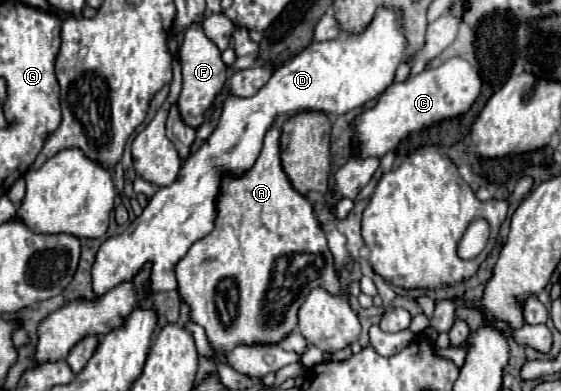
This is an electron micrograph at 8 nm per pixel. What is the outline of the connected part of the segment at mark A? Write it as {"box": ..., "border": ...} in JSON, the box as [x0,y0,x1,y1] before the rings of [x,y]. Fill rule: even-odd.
{"box":[176,127,340,353],"border":[[[272,127],[266,137],[264,137],[264,147],[254,163],[254,167],[244,173],[242,177],[238,179],[224,179],[222,181],[222,193],[220,193],[220,199],[218,199],[218,219],[216,219],[216,225],[214,225],[214,231],[208,233],[204,239],[196,241],[188,253],[178,261],[176,265],[176,279],[178,279],[178,293],[180,293],[180,301],[186,303],[190,307],[190,319],[198,325],[204,327],[206,331],[206,337],[208,337],[208,343],[212,345],[212,349],[216,353],[230,353],[230,349],[238,347],[238,345],[276,345],[280,343],[284,337],[288,337],[294,329],[296,329],[296,323],[298,323],[298,309],[302,307],[302,301],[306,301],[308,293],[314,289],[314,287],[322,287],[326,289],[328,293],[338,293],[340,291],[340,281],[338,281],[338,273],[334,269],[334,259],[332,259],[332,253],[326,245],[326,235],[316,219],[316,213],[314,213],[314,207],[312,203],[302,197],[288,181],[288,177],[284,175],[282,167],[280,167],[280,157],[278,157],[278,137],[280,137],[280,131],[276,127]]]}

